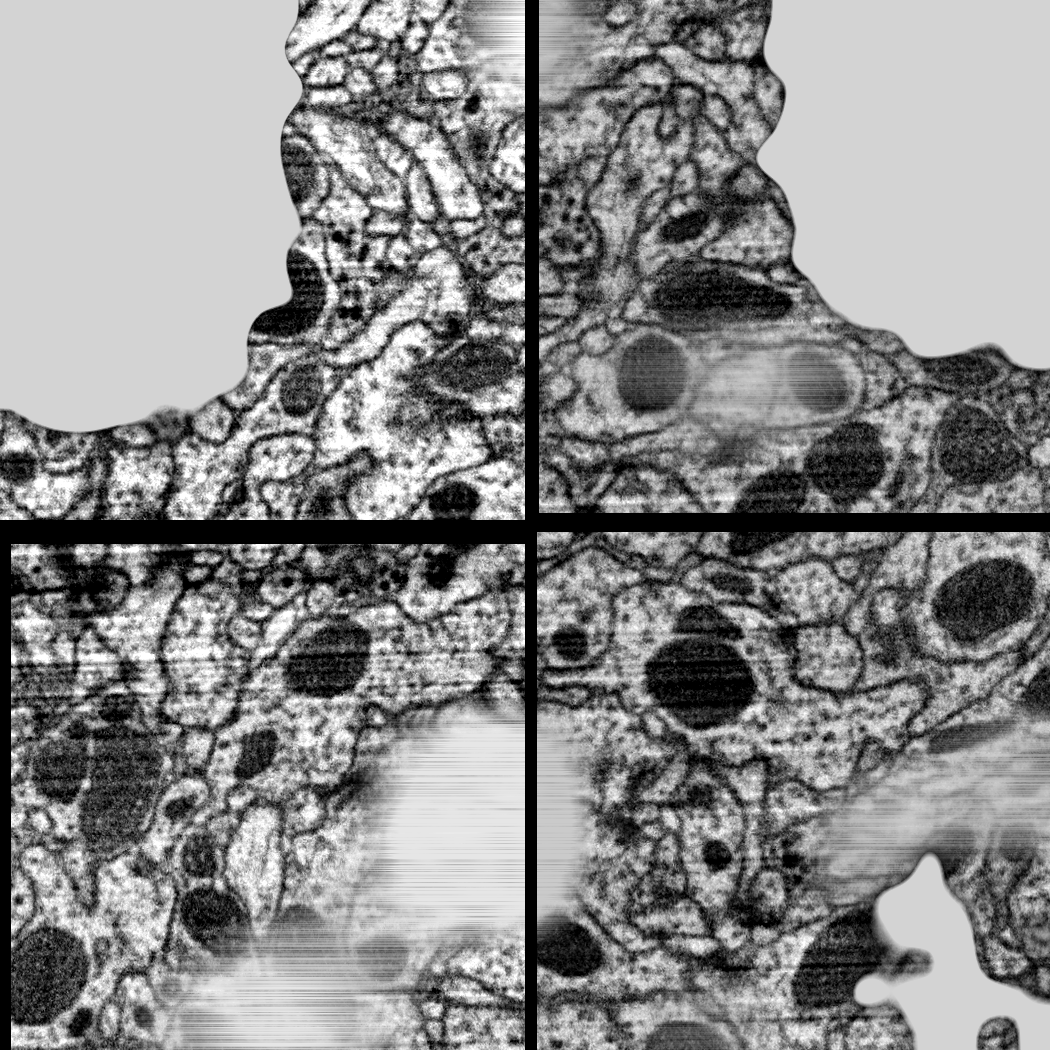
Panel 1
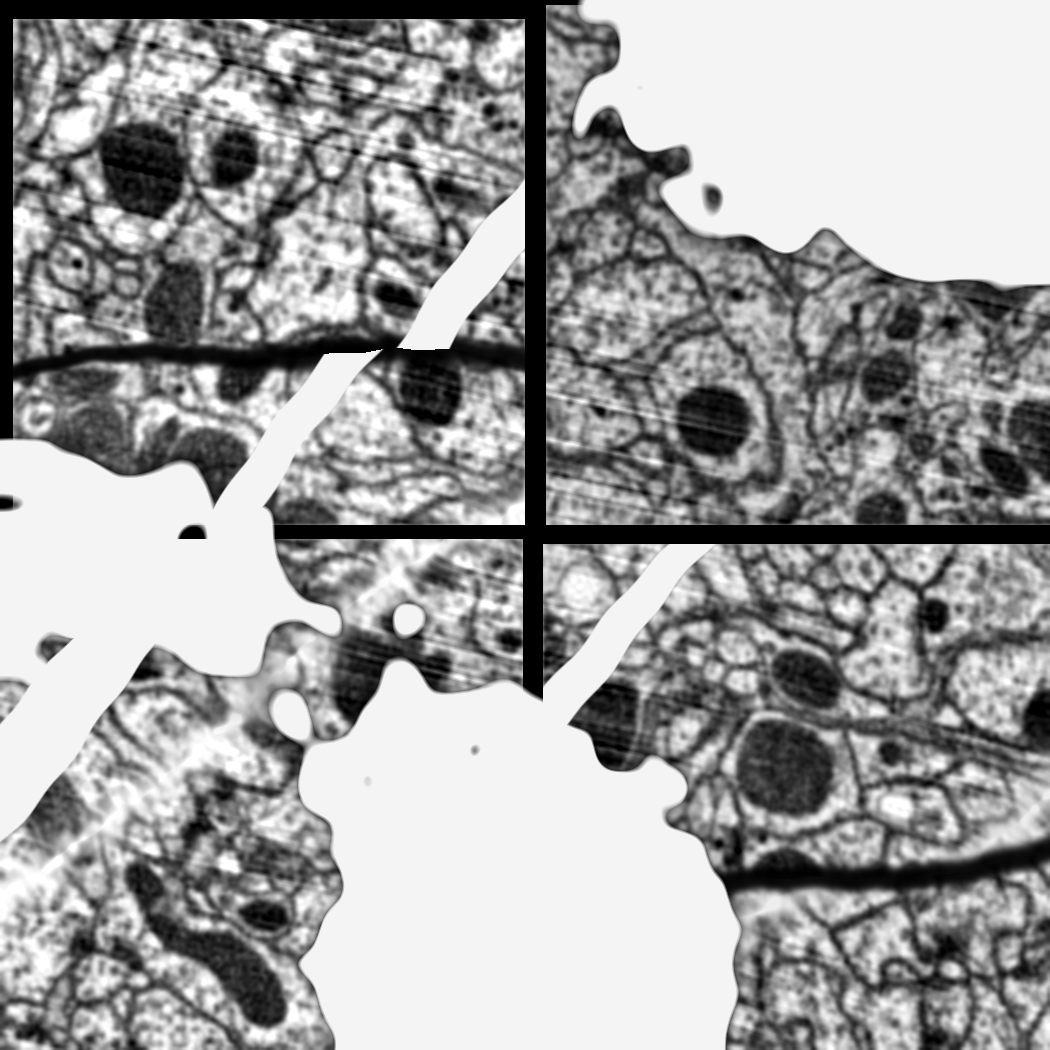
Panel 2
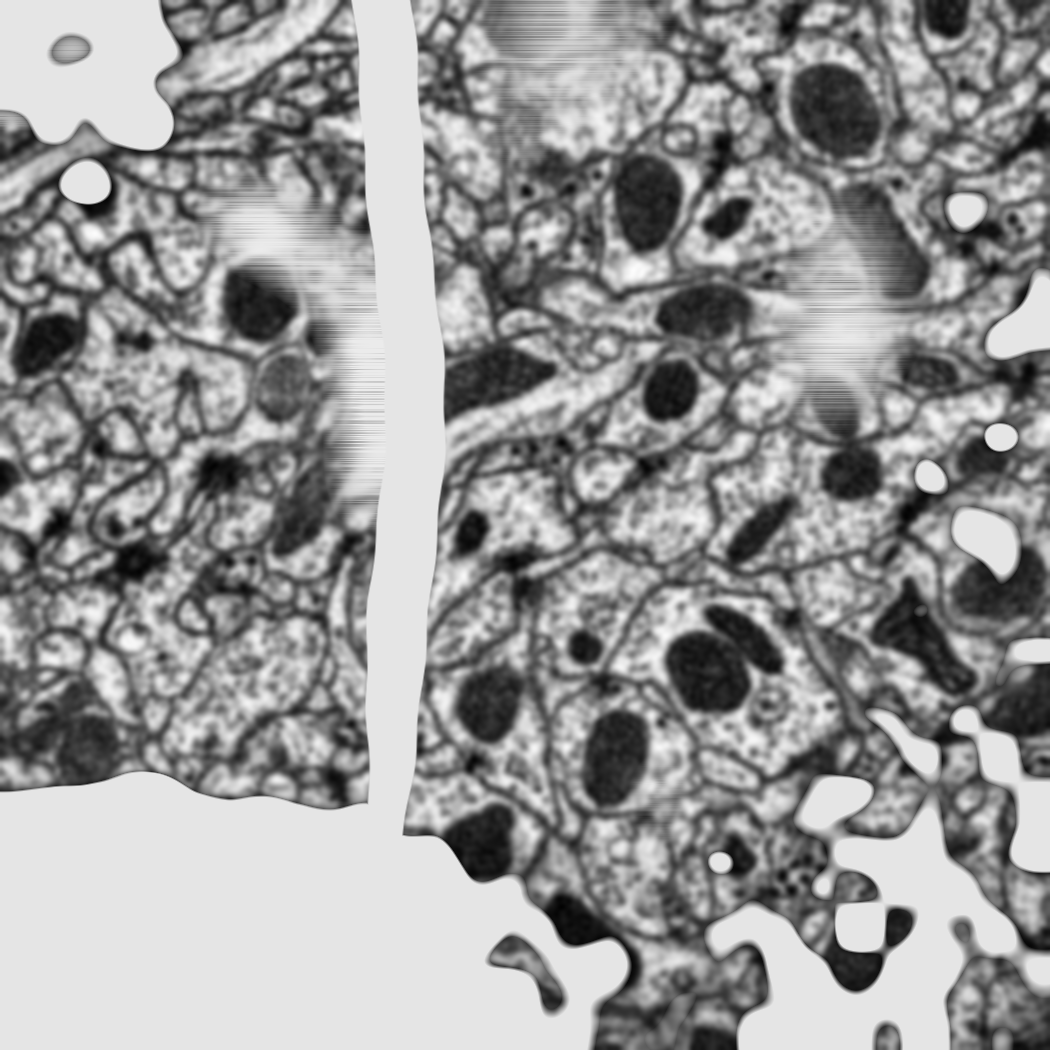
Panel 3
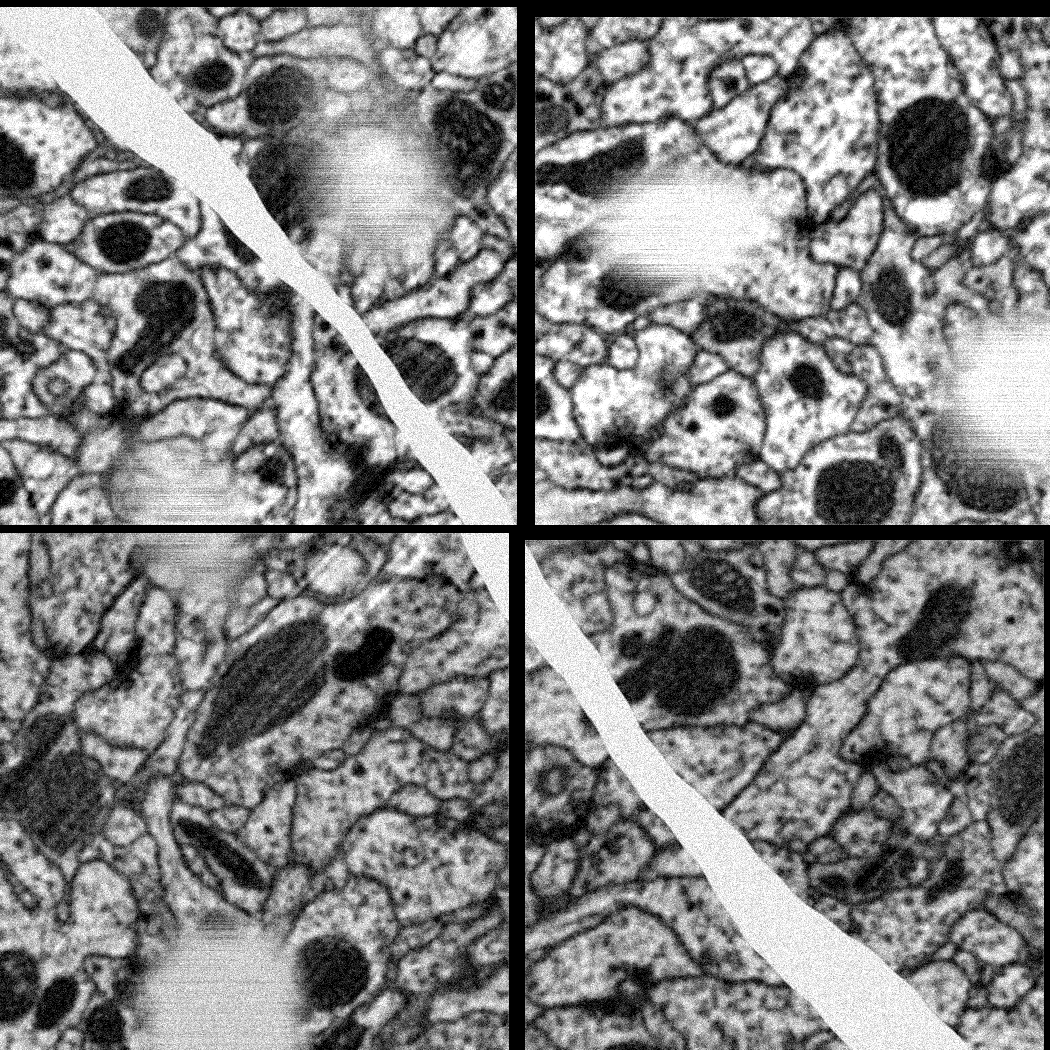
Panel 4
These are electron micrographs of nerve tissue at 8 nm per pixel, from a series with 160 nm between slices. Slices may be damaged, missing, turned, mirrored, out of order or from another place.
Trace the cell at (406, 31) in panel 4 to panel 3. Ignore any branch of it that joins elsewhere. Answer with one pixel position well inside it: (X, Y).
(422, 4)

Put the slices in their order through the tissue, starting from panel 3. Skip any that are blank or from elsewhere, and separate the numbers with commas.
3, 1, 2, 4

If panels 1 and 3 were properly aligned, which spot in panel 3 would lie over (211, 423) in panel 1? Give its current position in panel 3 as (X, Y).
(194, 428)

